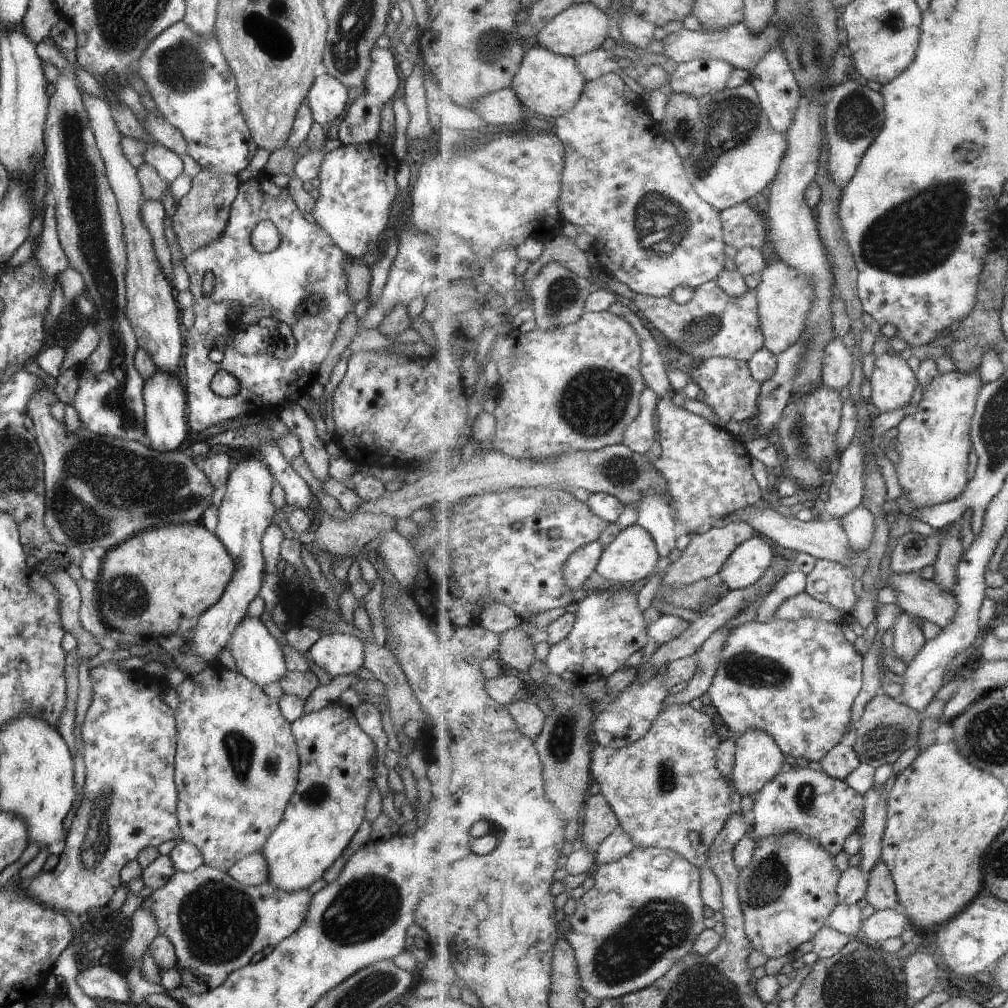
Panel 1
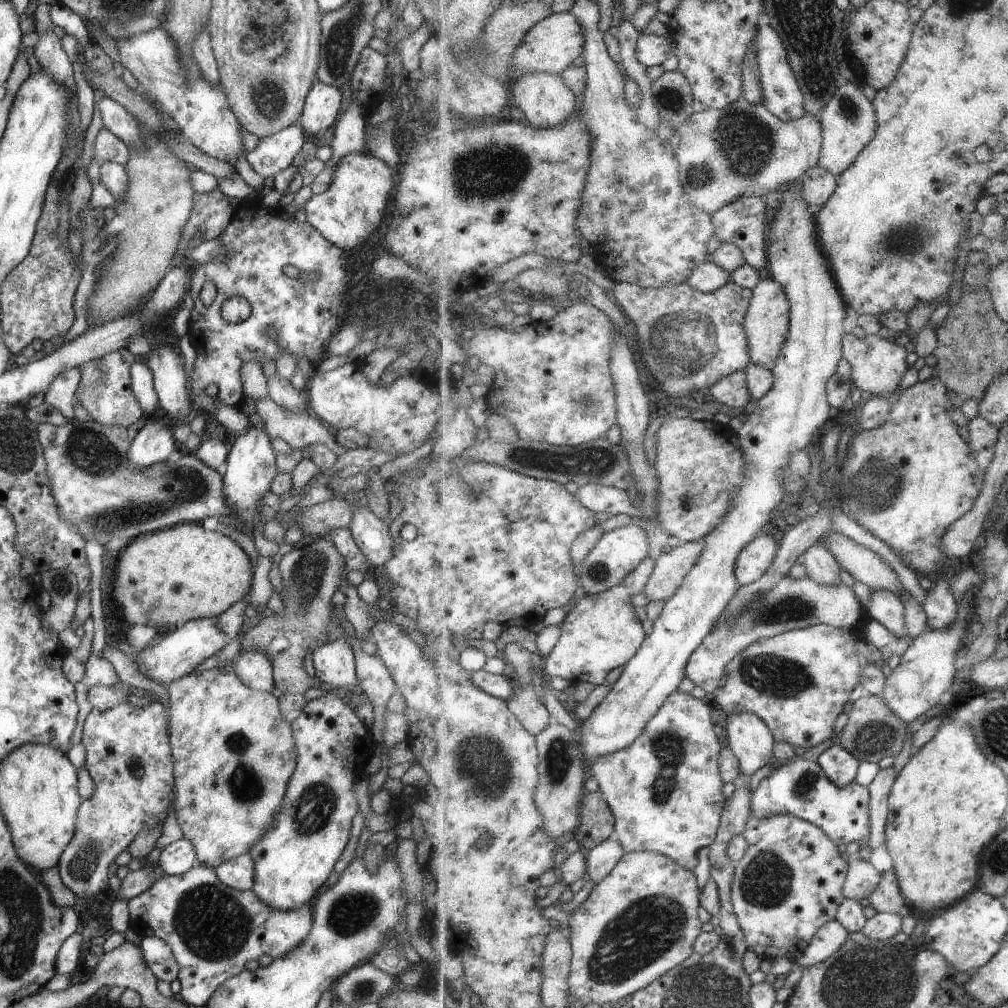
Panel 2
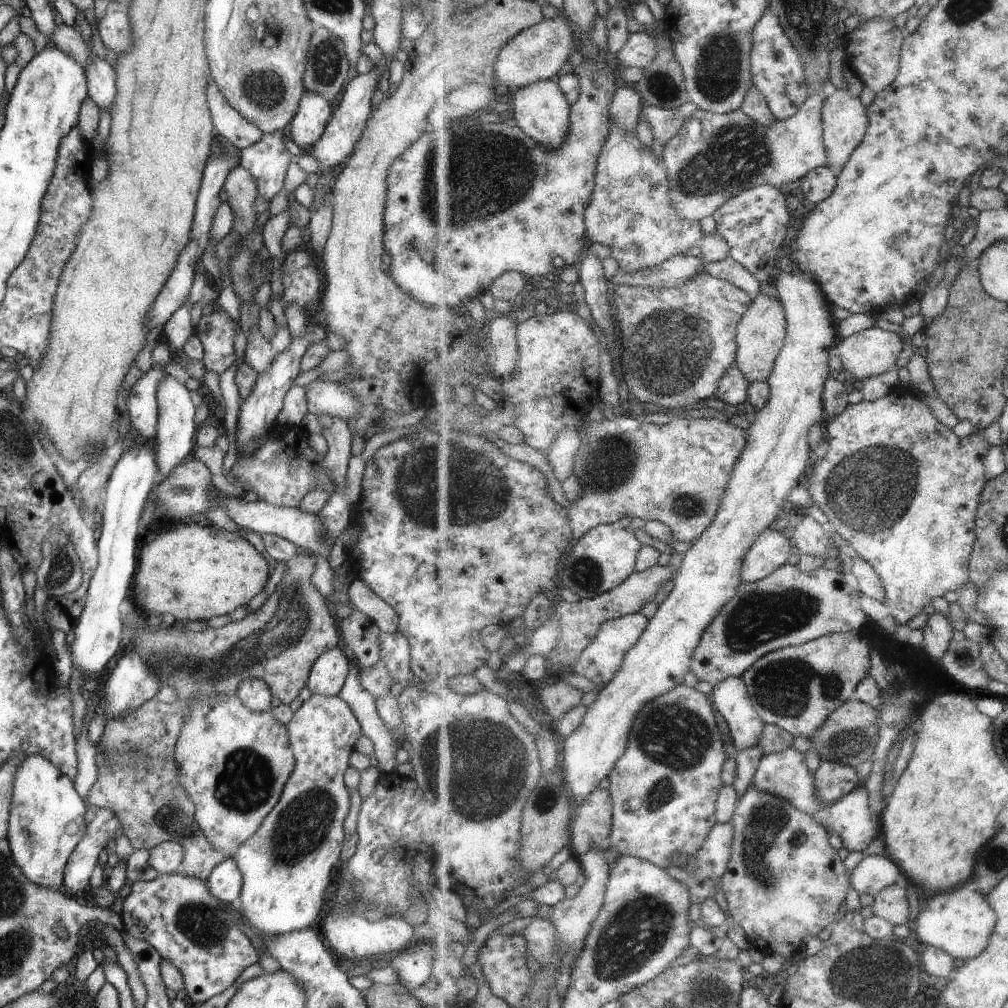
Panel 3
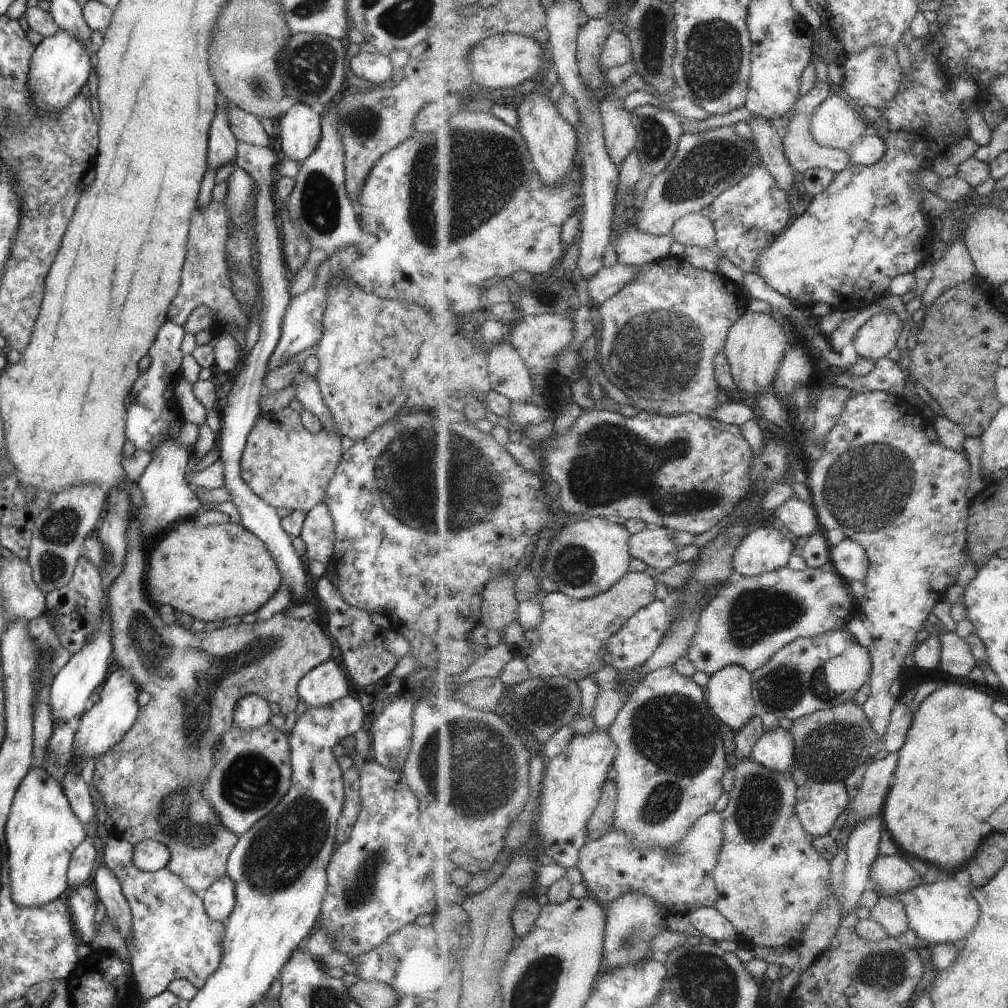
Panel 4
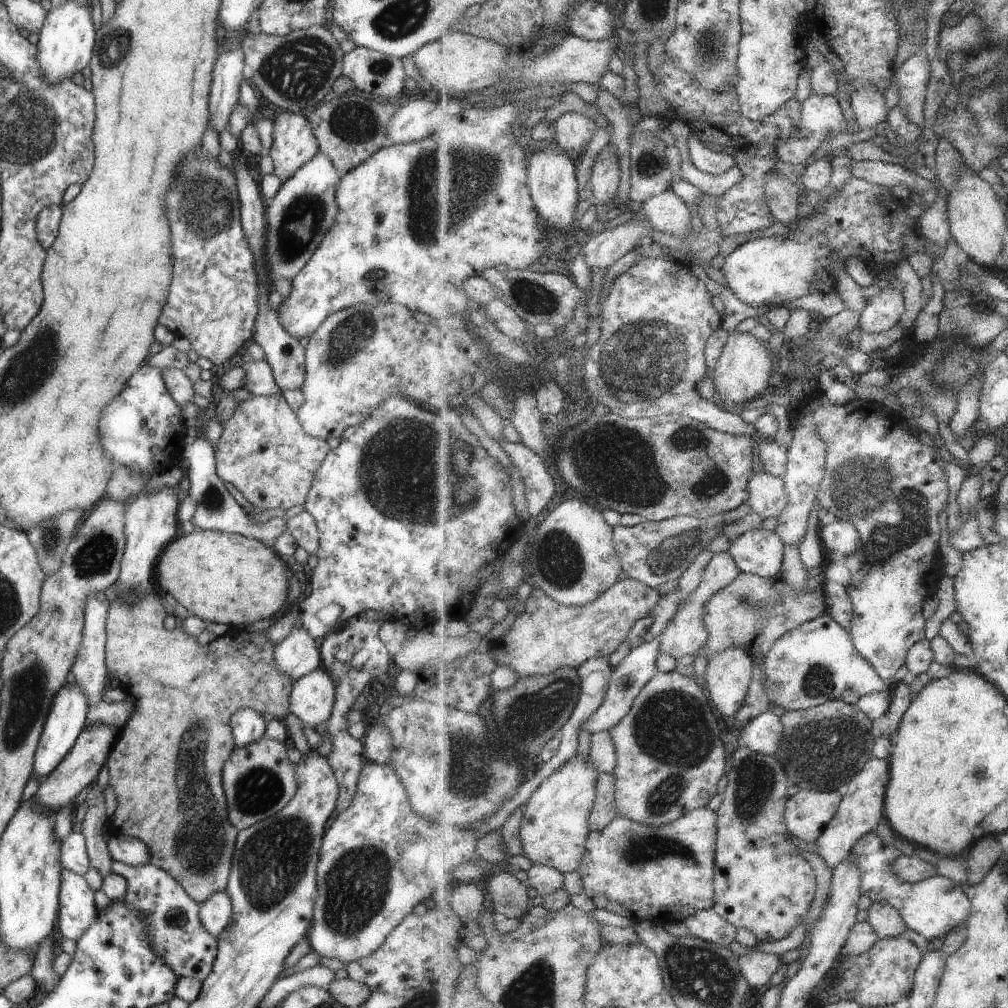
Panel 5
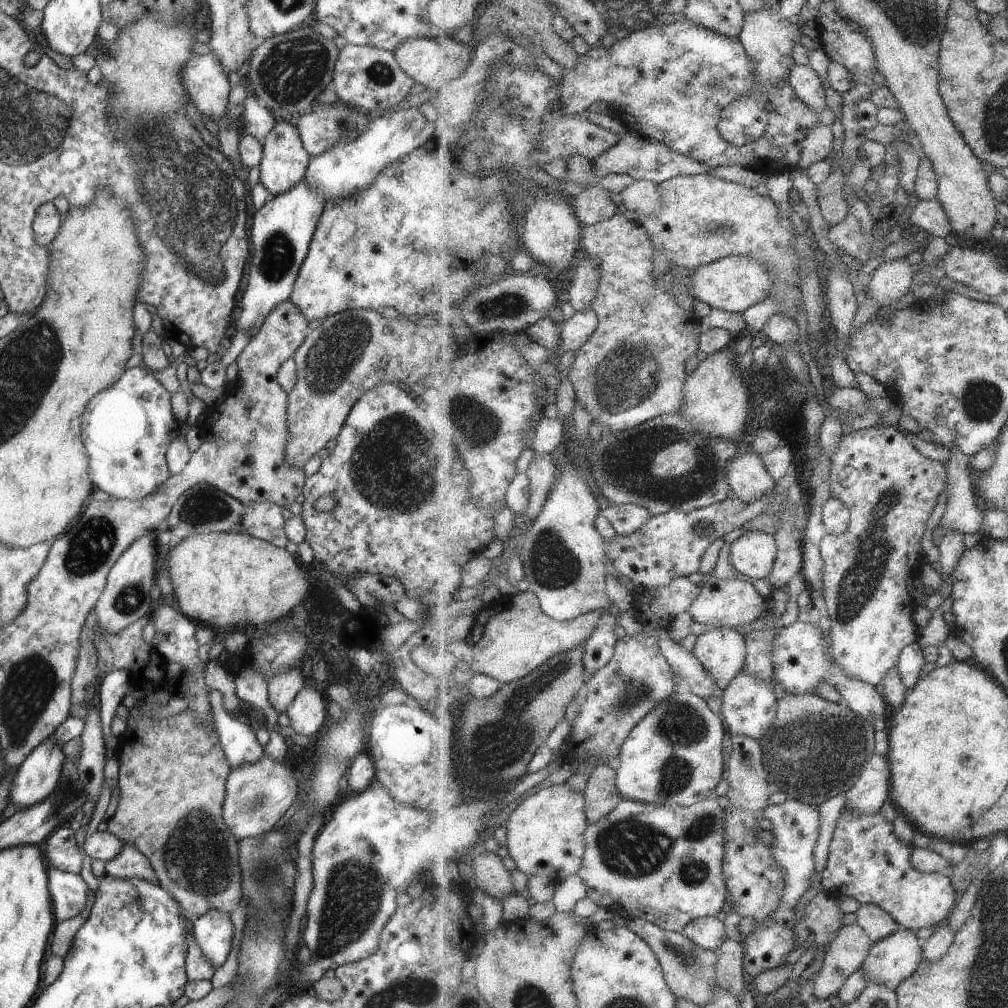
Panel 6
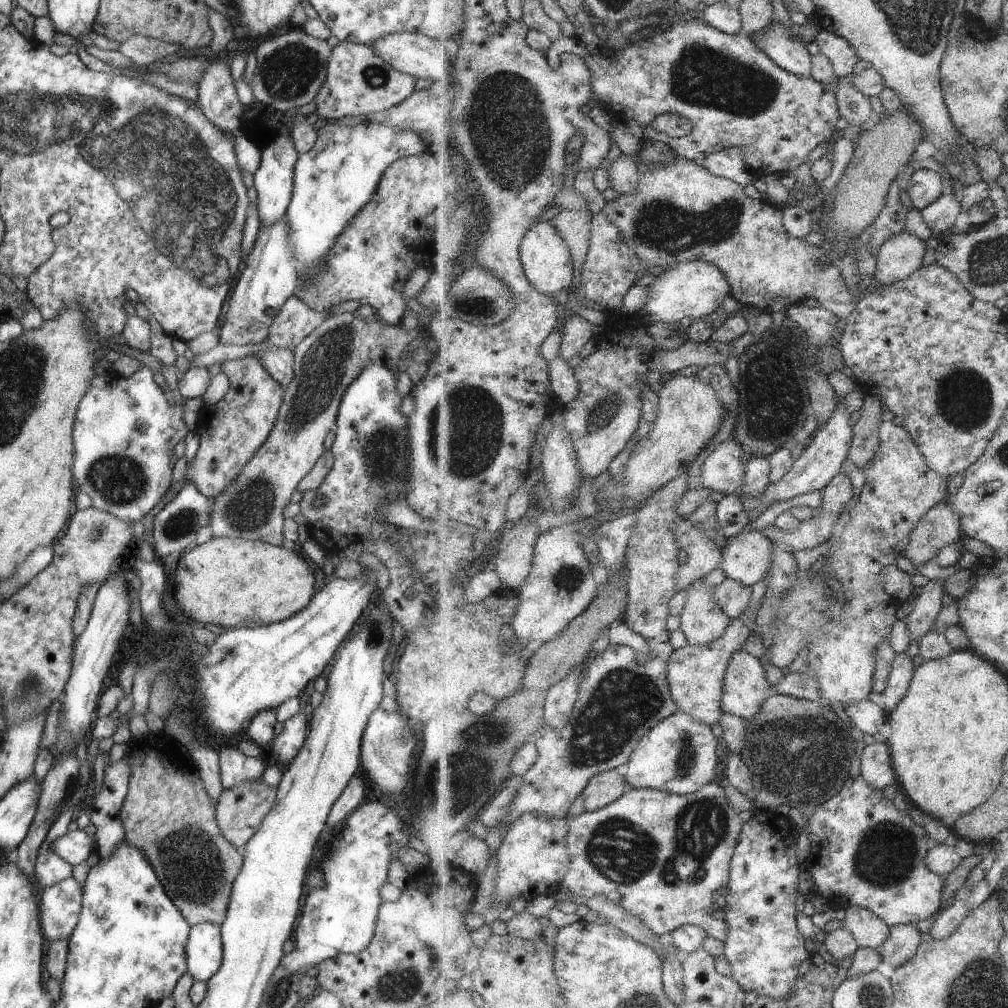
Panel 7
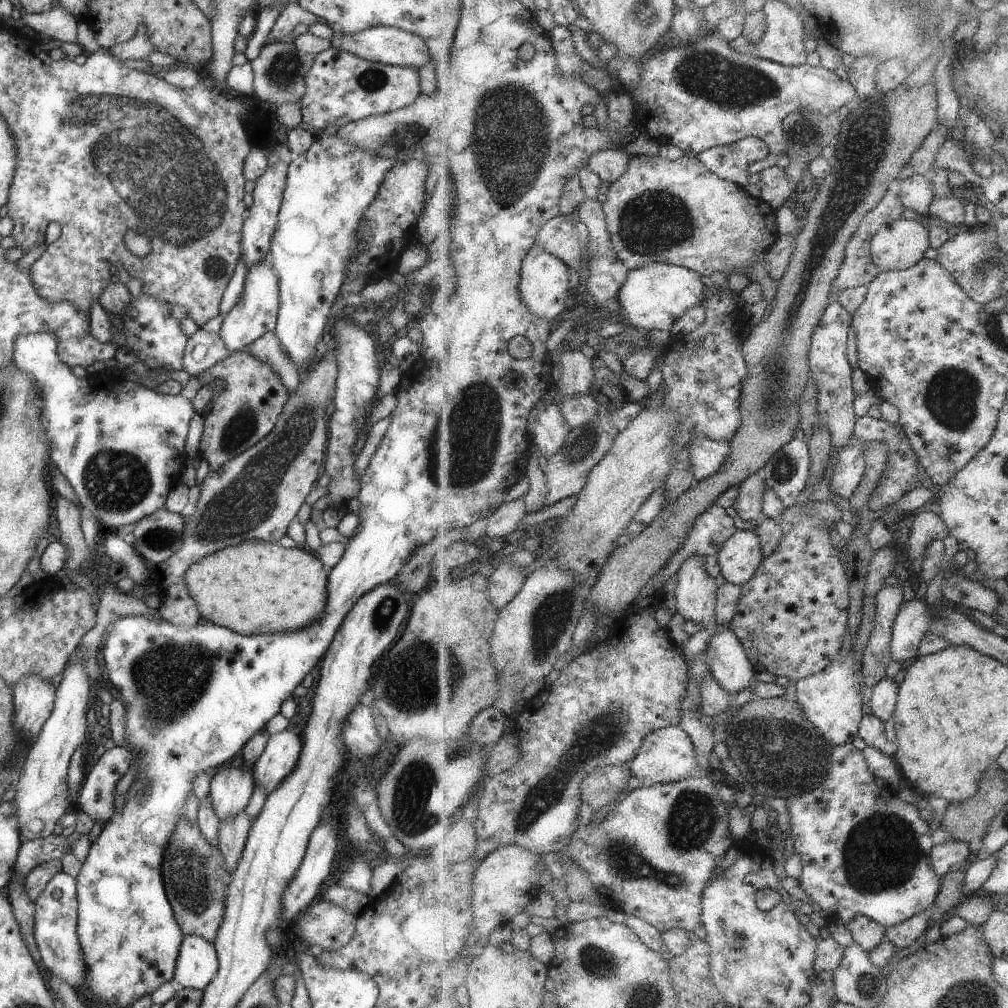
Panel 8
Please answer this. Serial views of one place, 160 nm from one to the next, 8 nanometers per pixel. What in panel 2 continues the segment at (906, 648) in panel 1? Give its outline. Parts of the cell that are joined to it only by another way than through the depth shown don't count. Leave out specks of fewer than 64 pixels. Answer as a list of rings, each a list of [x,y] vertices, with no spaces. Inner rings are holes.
[[[871,588],[871,597],[866,605],[871,619],[881,622],[885,628],[900,638],[907,636],[905,628],[905,606],[895,592]]]

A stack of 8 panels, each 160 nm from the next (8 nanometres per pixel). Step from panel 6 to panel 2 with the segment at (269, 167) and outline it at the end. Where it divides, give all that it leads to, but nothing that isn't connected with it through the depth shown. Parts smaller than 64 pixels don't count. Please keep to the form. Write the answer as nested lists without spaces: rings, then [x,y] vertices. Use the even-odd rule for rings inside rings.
[[[315,80],[315,84],[304,99],[303,109],[298,119],[298,124],[307,140],[319,137],[336,123],[339,106],[341,106],[341,90]]]

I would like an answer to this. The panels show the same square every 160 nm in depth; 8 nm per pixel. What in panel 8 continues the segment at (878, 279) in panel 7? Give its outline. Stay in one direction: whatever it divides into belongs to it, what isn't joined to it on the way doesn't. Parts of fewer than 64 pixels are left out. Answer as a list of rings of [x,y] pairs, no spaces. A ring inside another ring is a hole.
[[[893,219],[871,240],[873,262],[882,272],[908,270],[925,260],[929,227],[913,220]]]

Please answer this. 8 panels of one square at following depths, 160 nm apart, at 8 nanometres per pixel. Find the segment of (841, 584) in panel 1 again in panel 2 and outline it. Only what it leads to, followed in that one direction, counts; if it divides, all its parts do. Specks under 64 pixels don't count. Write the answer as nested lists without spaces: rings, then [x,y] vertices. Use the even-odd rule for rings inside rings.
[[[815,542],[805,555],[803,563],[807,577],[813,578],[825,586],[837,586],[841,582],[841,566],[831,550],[820,542]]]

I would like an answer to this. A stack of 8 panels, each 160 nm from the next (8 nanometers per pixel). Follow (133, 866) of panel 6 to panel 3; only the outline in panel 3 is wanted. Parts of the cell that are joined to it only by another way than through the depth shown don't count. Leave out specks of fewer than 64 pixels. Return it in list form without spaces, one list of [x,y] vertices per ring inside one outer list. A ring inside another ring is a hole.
[[[177,872],[170,875],[160,874],[151,881],[133,882],[122,901],[119,916],[125,931],[135,938],[147,941],[161,958],[169,961],[170,965],[182,974],[187,1000],[193,1004],[202,1004],[231,986],[239,974],[260,955],[241,930],[243,918],[240,916],[239,920],[236,920],[225,909],[228,904],[209,892],[206,880]]]

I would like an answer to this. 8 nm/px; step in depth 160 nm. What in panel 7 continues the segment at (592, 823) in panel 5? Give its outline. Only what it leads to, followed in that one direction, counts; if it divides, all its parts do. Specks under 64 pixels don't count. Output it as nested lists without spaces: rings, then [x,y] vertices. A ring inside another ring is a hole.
[[[617,770],[603,772],[594,777],[585,788],[582,794],[584,808],[588,812],[602,810],[617,802],[630,788],[625,776],[619,774]]]

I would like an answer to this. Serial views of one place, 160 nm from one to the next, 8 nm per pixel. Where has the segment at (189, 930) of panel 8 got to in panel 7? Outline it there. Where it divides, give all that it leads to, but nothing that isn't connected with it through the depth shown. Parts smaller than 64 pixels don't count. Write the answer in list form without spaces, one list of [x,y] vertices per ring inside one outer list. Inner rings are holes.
[[[138,736],[138,744],[128,747],[125,758],[131,766],[128,790],[125,794],[118,818],[124,831],[124,839],[131,846],[137,846],[149,860],[165,895],[170,898],[177,911],[191,928],[199,923],[209,922],[220,926],[225,919],[229,903],[231,882],[241,868],[241,853],[223,836],[214,820],[214,807],[199,780],[195,768],[186,767],[175,754],[176,743],[171,740],[165,746],[163,736]]]

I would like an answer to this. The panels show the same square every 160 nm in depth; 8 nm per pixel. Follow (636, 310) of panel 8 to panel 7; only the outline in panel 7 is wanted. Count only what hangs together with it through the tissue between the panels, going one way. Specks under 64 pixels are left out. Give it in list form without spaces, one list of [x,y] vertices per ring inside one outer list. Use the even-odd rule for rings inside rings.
[[[681,262],[669,267],[669,272],[657,278],[657,282],[649,288],[651,300],[643,310],[647,322],[677,322],[683,318],[699,319],[711,316],[719,310],[725,298],[731,294],[731,284],[725,274],[707,262]]]

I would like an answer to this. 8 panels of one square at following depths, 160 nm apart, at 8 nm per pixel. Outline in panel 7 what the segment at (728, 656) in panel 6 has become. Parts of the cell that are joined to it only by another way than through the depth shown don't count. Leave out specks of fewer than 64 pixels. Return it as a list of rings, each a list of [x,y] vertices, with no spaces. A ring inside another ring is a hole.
[[[701,579],[685,590],[679,620],[680,630],[687,638],[688,645],[711,644],[728,630],[732,620],[721,610],[713,596],[713,586]]]

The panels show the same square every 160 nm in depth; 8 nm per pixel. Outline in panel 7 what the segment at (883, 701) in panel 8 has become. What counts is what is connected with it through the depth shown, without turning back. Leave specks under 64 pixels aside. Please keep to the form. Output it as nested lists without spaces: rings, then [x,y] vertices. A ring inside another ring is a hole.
[[[898,654],[893,662],[893,667],[889,678],[887,678],[887,687],[883,692],[885,696],[883,710],[891,714],[900,703],[905,699],[909,689],[909,682],[913,680],[915,673],[915,664],[913,658],[907,654]]]

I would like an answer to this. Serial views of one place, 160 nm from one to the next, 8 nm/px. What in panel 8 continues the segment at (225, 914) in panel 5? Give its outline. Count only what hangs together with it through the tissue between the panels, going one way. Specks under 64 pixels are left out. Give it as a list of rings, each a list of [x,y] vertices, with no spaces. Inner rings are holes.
[[[185,936],[177,950],[171,982],[178,988],[202,991],[213,979],[217,968],[213,944],[205,942],[201,936]]]

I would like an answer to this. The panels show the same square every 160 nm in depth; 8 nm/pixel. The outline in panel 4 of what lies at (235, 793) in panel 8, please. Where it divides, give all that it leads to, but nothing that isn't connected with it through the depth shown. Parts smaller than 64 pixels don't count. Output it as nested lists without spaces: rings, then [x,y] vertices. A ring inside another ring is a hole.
[[[246,694],[236,702],[232,722],[238,728],[249,730],[267,723],[270,716],[269,701],[258,694]]]

